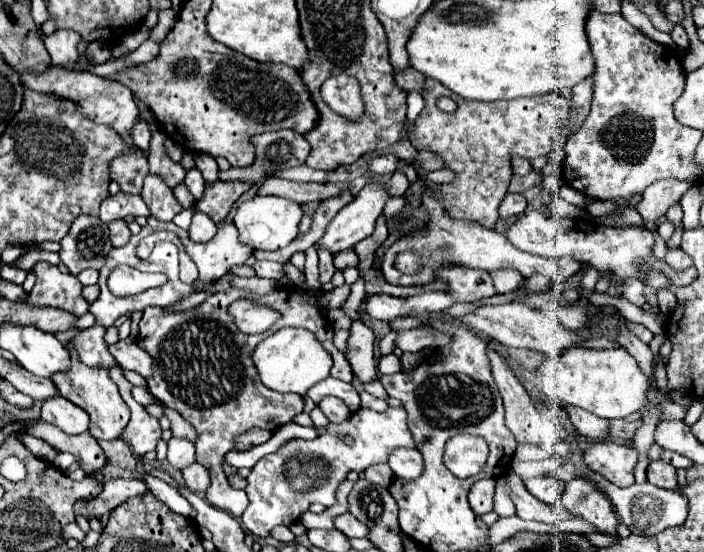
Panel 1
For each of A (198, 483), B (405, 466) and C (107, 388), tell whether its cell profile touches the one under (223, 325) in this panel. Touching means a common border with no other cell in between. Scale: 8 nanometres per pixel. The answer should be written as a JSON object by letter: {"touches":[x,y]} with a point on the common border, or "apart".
{"A":{"touches":[206,471]},"B":"apart","C":"apart"}

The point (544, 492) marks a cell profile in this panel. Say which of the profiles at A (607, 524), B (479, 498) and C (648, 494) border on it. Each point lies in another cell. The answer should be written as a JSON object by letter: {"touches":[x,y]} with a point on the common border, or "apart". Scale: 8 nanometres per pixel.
{"A":{"touches":[564,492]},"B":"apart","C":{"touches":[560,478]}}

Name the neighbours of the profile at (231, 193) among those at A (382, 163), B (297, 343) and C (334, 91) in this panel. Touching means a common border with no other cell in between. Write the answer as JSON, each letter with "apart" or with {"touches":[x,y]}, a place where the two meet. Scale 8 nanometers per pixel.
{"A":"apart","B":"apart","C":"apart"}

